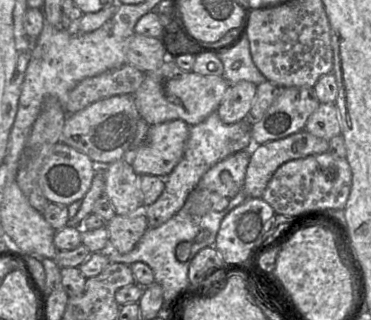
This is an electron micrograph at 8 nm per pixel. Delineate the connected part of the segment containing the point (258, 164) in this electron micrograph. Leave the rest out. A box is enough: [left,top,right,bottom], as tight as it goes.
[243,130,328,198]

